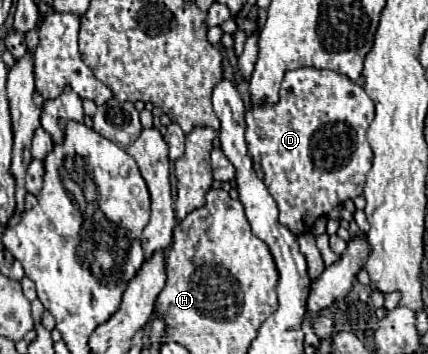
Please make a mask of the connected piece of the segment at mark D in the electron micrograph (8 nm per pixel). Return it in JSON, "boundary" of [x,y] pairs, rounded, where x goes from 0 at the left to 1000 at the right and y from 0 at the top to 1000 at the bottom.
{"boundary":[[[722,189],[666,206],[647,297],[629,297],[629,308],[582,308],[572,319],[582,444],[610,466],[619,528],[652,585],[652,624],[685,658],[703,664],[727,653],[741,613],[764,613],[806,562],[848,551],[853,500],[871,460],[871,427],[857,398],[857,364],[871,331],[871,285],[834,234],[792,206]]]}

